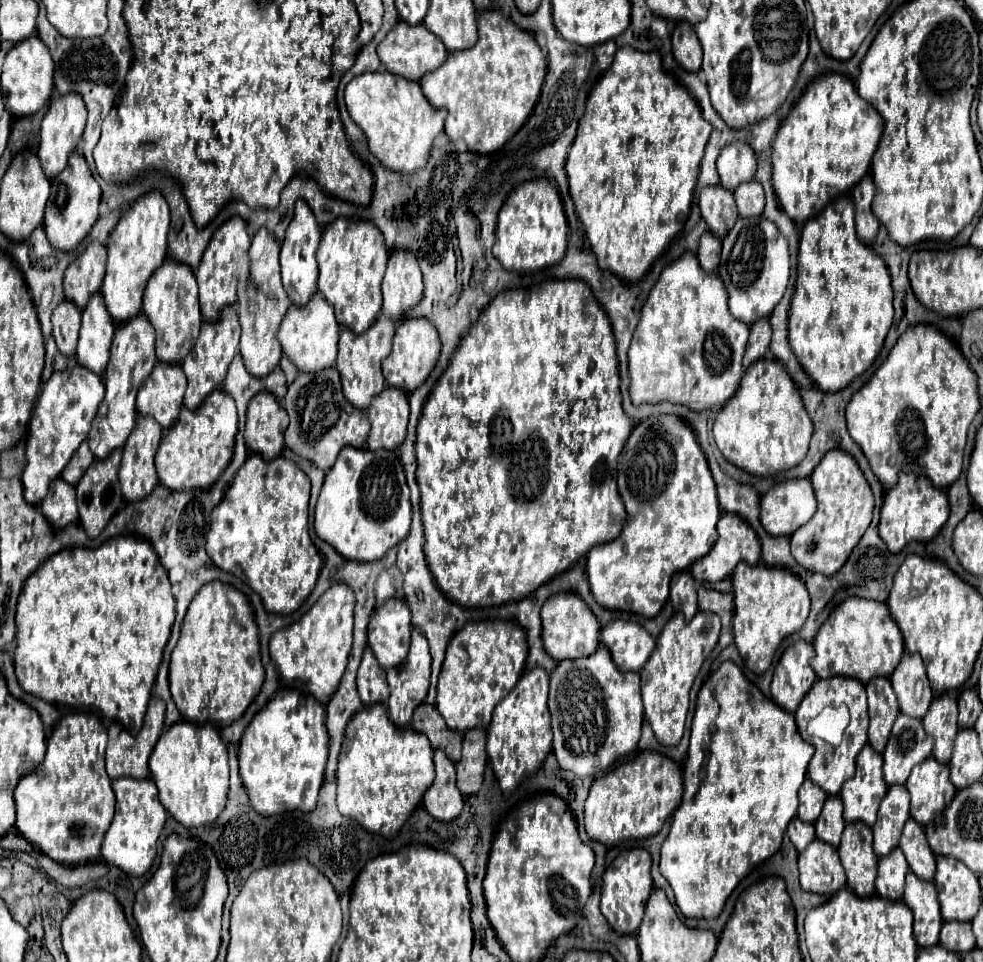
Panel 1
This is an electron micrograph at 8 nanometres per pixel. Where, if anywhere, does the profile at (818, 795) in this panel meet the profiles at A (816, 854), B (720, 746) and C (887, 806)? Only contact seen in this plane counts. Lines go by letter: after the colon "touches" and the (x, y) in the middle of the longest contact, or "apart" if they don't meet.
A: apart
B: touches (797, 796)
C: apart

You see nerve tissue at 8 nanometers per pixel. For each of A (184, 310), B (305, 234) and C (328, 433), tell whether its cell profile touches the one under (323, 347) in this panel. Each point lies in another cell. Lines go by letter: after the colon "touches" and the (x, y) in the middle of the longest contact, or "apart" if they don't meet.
A: apart
B: touches (306, 302)
C: touches (316, 371)

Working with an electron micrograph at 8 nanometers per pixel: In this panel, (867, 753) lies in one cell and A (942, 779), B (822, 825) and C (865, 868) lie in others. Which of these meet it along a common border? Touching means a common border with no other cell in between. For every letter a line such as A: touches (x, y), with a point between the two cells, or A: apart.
A: apart
B: touches (842, 808)
C: touches (860, 821)

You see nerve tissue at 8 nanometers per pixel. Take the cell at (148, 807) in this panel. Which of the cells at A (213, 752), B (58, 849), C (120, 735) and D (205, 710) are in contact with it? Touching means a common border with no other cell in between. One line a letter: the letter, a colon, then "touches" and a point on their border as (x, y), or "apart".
A: touches (159, 795)
B: touches (112, 818)
C: touches (131, 776)
D: apart

